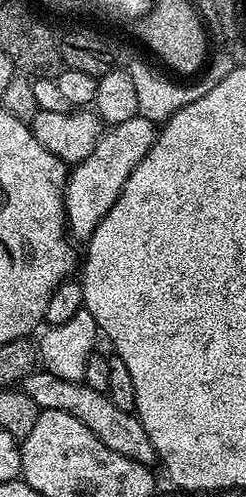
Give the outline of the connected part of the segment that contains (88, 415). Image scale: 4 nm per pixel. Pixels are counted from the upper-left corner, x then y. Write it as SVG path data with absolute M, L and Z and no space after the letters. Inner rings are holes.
M42 368L23 379L21 388L40 410L69 412L69 416L77 416L77 420L81 420L81 424L85 424L85 428L89 428L89 432L93 432L93 436L97 436L97 440L101 440L105 448L113 448L113 452L121 452L121 456L137 460L146 466L151 466L156 461L153 440L149 440L149 432L145 432L139 415L117 408L117 404L113 404L113 400L104 391L89 388L83 382L66 382L61 380L61 376L53 376Z

